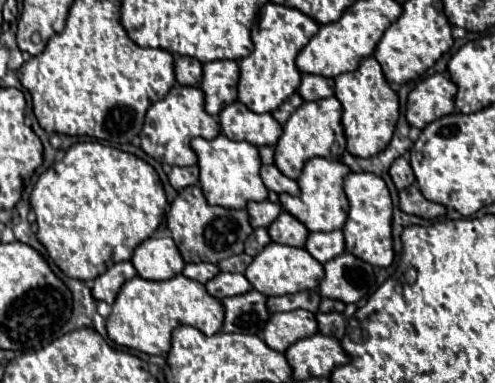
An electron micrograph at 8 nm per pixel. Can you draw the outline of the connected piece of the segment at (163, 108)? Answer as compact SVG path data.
M174 85L170 93L162 99L156 101L148 113L146 113L146 123L140 133L142 139L142 149L154 157L160 163L168 165L196 165L198 157L194 149L190 147L190 141L194 137L204 137L204 139L214 139L220 133L218 119L208 115L204 109L204 93L198 87L184 87L184 85Z

